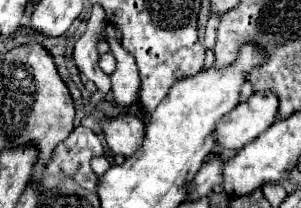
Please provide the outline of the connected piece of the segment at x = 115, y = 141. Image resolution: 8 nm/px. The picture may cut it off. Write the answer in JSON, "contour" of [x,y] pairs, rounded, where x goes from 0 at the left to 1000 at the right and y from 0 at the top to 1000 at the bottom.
{"contour":[[[399,548],[339,587],[339,644],[379,740],[432,750],[472,683],[478,587],[439,548]]]}

